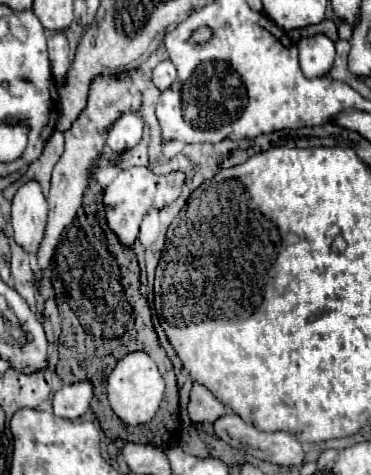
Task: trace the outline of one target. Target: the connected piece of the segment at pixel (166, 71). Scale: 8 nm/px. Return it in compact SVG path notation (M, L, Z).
M171 60L159 62L159 66L153 70L153 82L155 82L155 86L157 86L161 92L167 90L175 80L177 80L177 70L175 70L175 66L171 64Z

